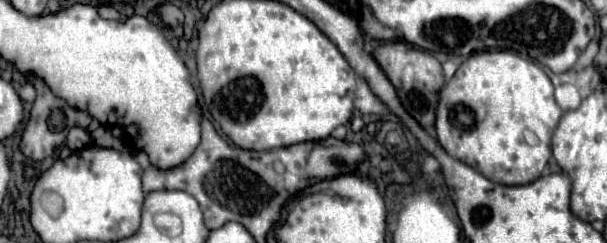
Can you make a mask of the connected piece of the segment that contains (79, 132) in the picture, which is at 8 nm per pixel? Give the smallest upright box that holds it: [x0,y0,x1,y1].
[66,127,92,151]

